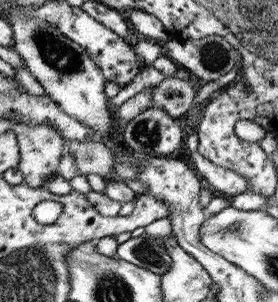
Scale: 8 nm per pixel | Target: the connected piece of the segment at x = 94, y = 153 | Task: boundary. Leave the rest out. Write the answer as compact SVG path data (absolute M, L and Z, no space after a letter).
M70 139L70 141L66 142L65 150L68 154L72 154L72 156L76 157L76 174L83 176L85 178L86 174L96 174L96 176L100 176L103 180L109 178L110 170L113 170L114 157L108 151L108 144L104 141L90 141L90 139L86 139L86 141L78 141L76 139Z

